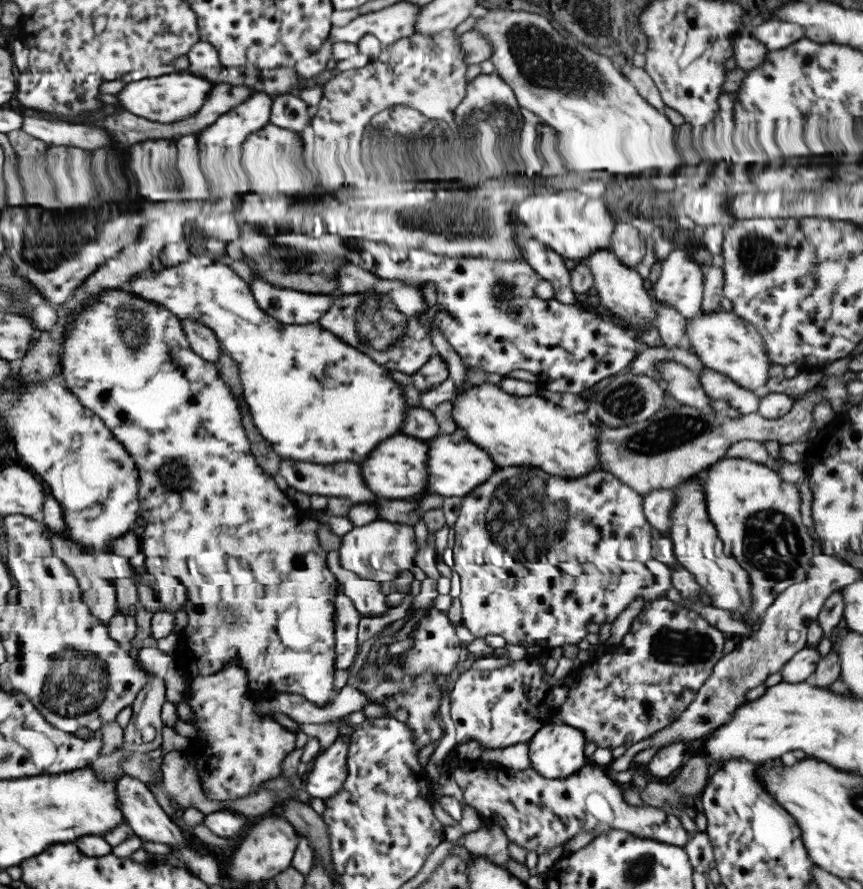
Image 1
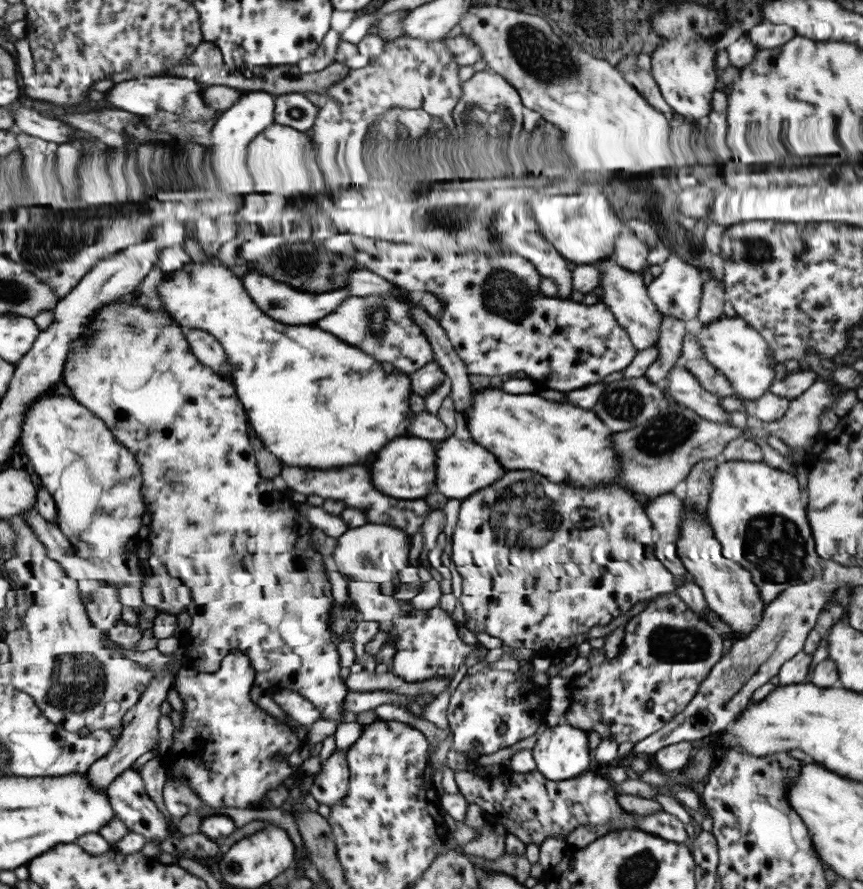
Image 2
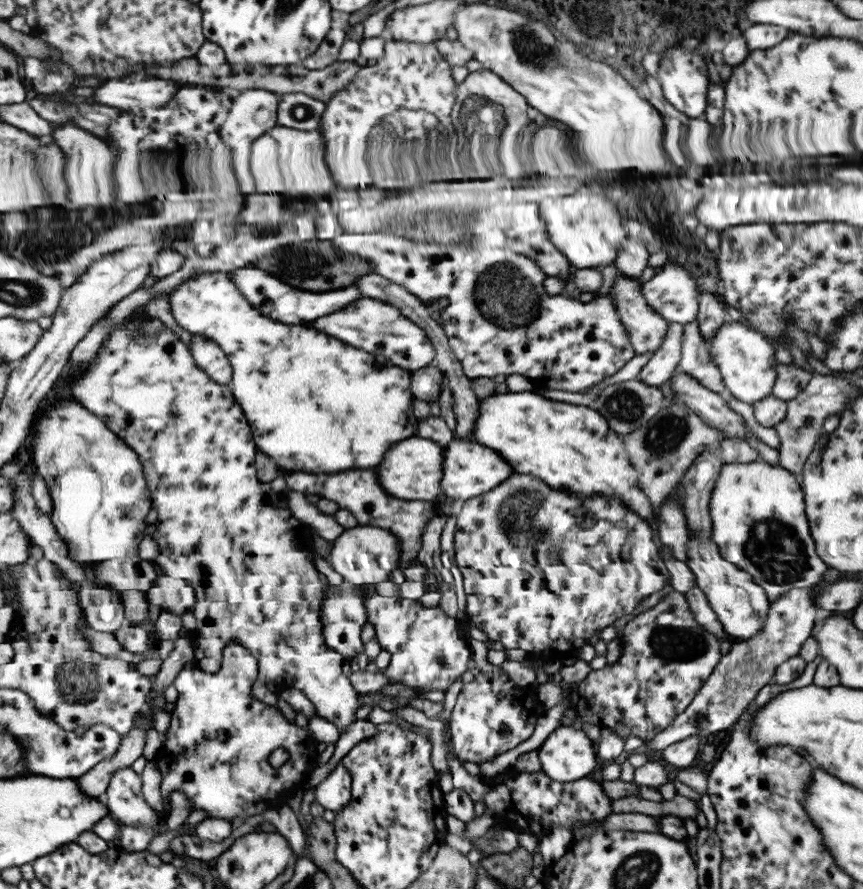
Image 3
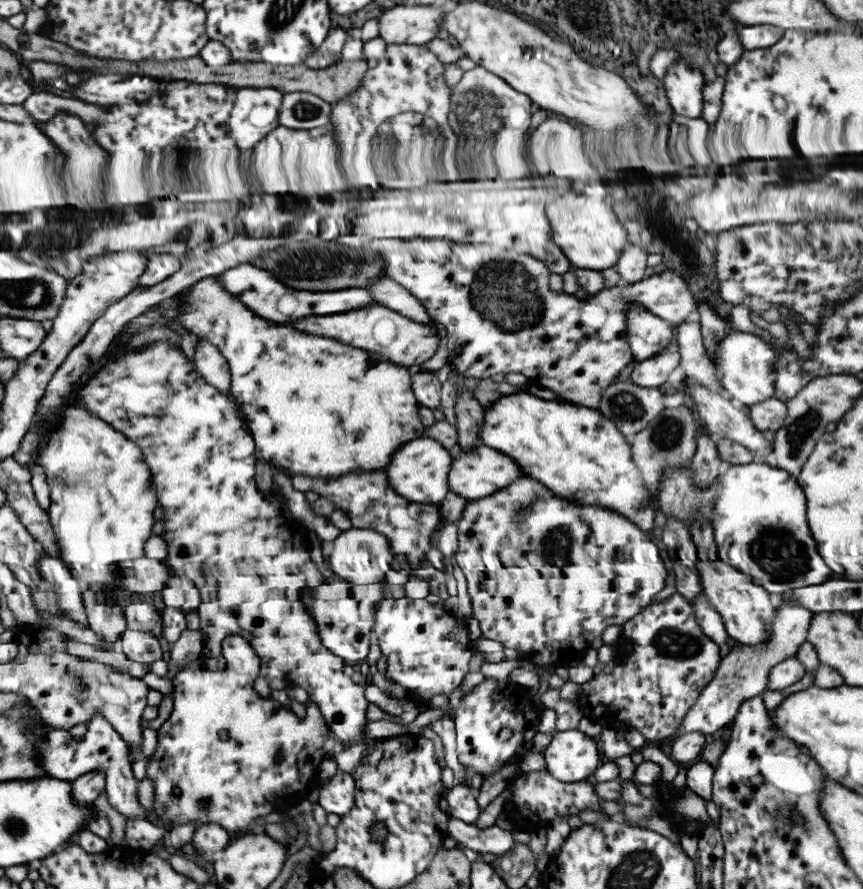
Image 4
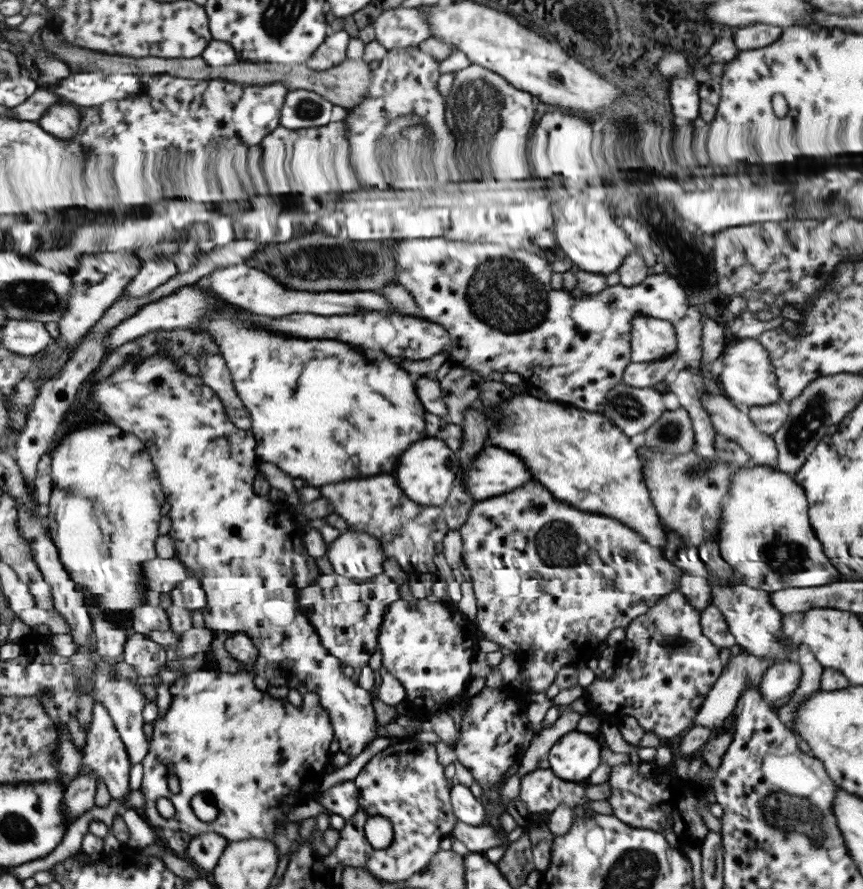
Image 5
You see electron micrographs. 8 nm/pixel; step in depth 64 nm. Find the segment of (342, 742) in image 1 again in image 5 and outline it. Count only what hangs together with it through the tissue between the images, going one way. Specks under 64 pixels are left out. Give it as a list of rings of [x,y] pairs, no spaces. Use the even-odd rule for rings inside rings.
[[[341,782],[321,793],[319,800],[327,812],[338,814],[343,819],[351,818],[357,810],[357,791],[354,783]]]

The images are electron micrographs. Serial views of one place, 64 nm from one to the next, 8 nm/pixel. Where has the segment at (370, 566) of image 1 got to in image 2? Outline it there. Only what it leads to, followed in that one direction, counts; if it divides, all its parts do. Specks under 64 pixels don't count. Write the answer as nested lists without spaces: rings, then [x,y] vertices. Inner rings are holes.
[[[363,523],[357,528],[347,529],[336,538],[331,555],[332,569],[353,582],[371,582],[377,585],[389,582],[409,564],[408,553],[411,537],[403,530],[387,524]]]

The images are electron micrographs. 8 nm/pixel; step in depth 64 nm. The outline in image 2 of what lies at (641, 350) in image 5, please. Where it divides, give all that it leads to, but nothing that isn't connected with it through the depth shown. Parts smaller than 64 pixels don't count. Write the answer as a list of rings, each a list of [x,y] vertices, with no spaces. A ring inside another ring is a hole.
[[[611,257],[596,263],[595,267],[600,273],[598,286],[603,291],[603,296],[599,300],[610,309],[617,323],[625,329],[634,348],[638,351],[654,346],[659,338],[661,315],[647,297],[642,276],[639,273],[619,269]]]

